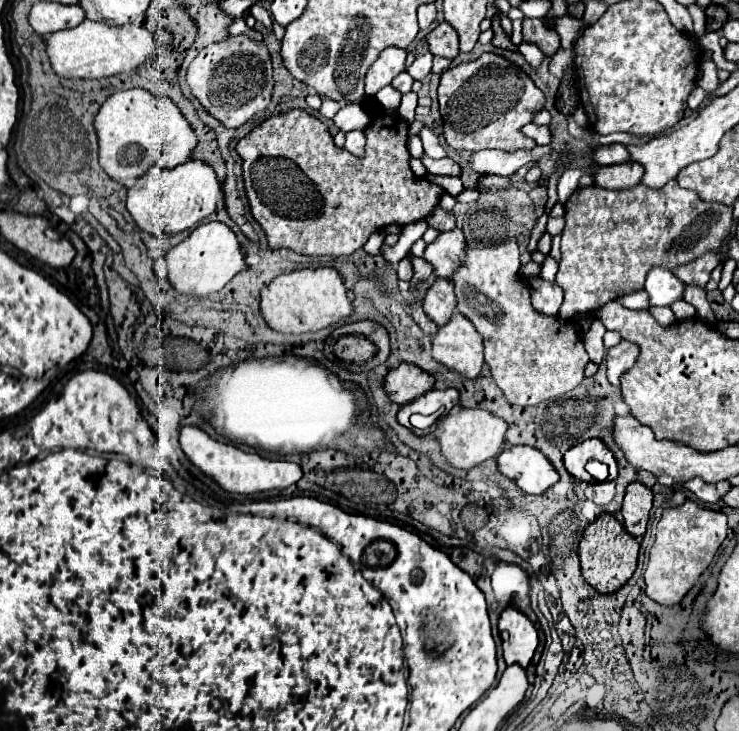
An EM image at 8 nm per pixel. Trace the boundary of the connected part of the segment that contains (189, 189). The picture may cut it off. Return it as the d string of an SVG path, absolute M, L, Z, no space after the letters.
M187 160L173 170L153 166L137 180L133 188L127 190L129 214L143 232L149 232L153 236L177 234L197 226L217 208L219 200L223 200L221 184L213 168L201 160Z

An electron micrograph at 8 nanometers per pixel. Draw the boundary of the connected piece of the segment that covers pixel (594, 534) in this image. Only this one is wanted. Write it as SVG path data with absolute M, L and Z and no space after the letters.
M601 514L593 524L587 526L579 542L579 558L583 578L601 594L617 592L635 572L639 542L629 536L623 524L613 514Z

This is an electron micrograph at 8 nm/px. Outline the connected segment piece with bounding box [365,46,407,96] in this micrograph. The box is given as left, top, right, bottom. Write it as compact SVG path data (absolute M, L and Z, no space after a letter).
M385 48L365 74L365 94L373 96L405 70L407 52L403 48Z

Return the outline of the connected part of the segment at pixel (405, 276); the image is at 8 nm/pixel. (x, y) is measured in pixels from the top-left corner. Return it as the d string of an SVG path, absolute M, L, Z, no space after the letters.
M407 254L407 256L405 256L401 262L399 262L397 276L399 276L399 280L407 280L407 282L411 282L411 278L413 278L413 268L411 268L411 254Z

